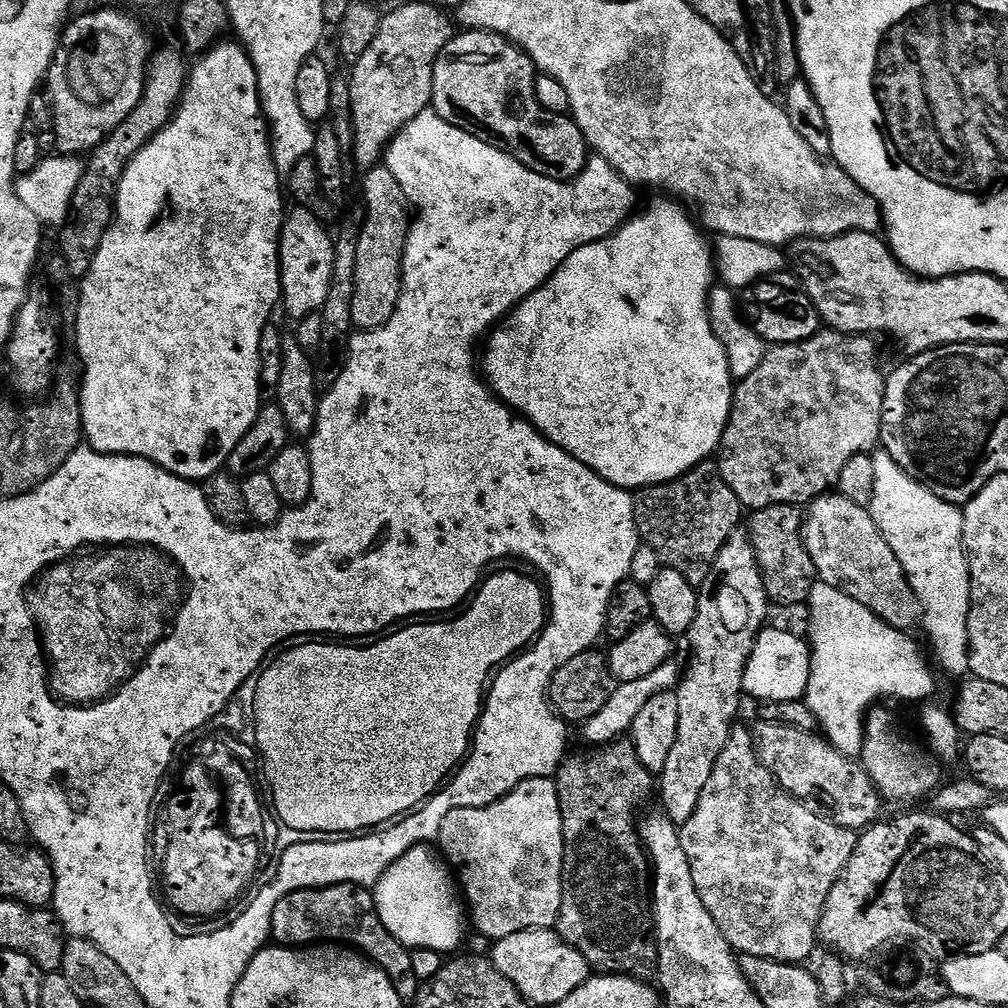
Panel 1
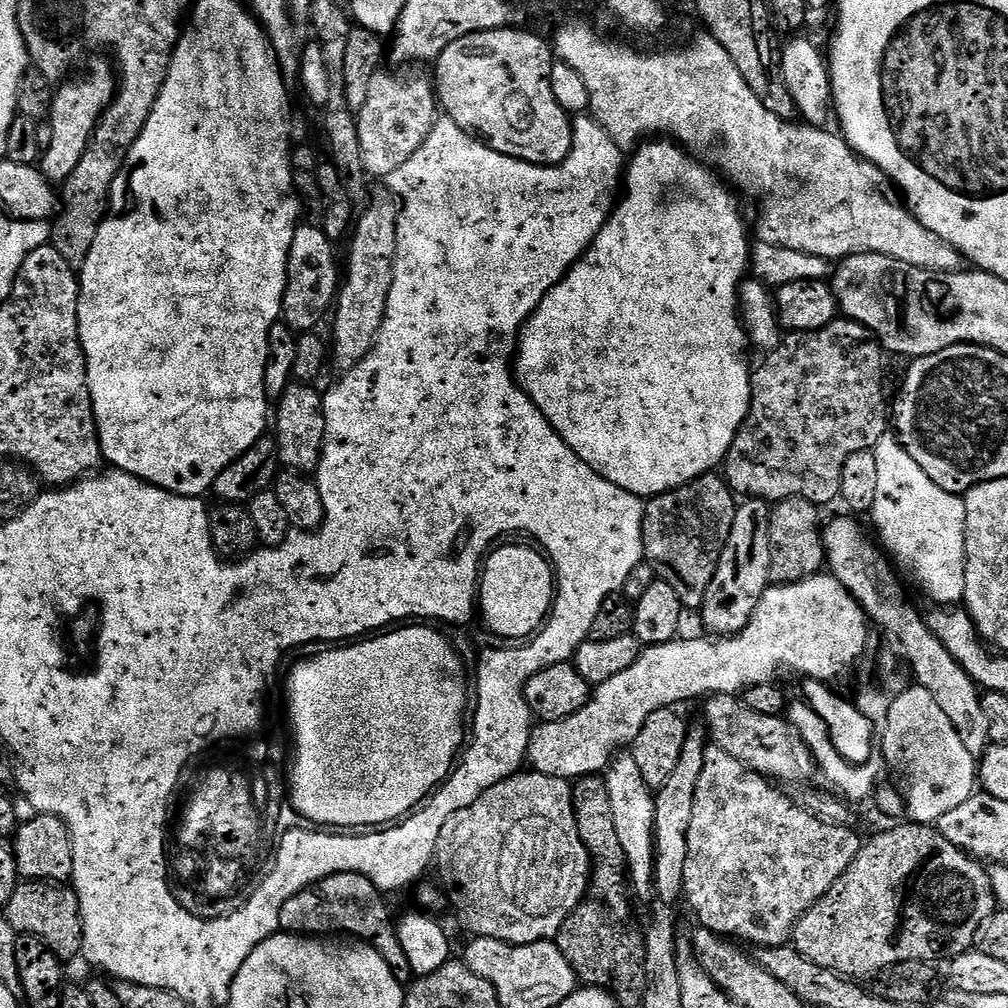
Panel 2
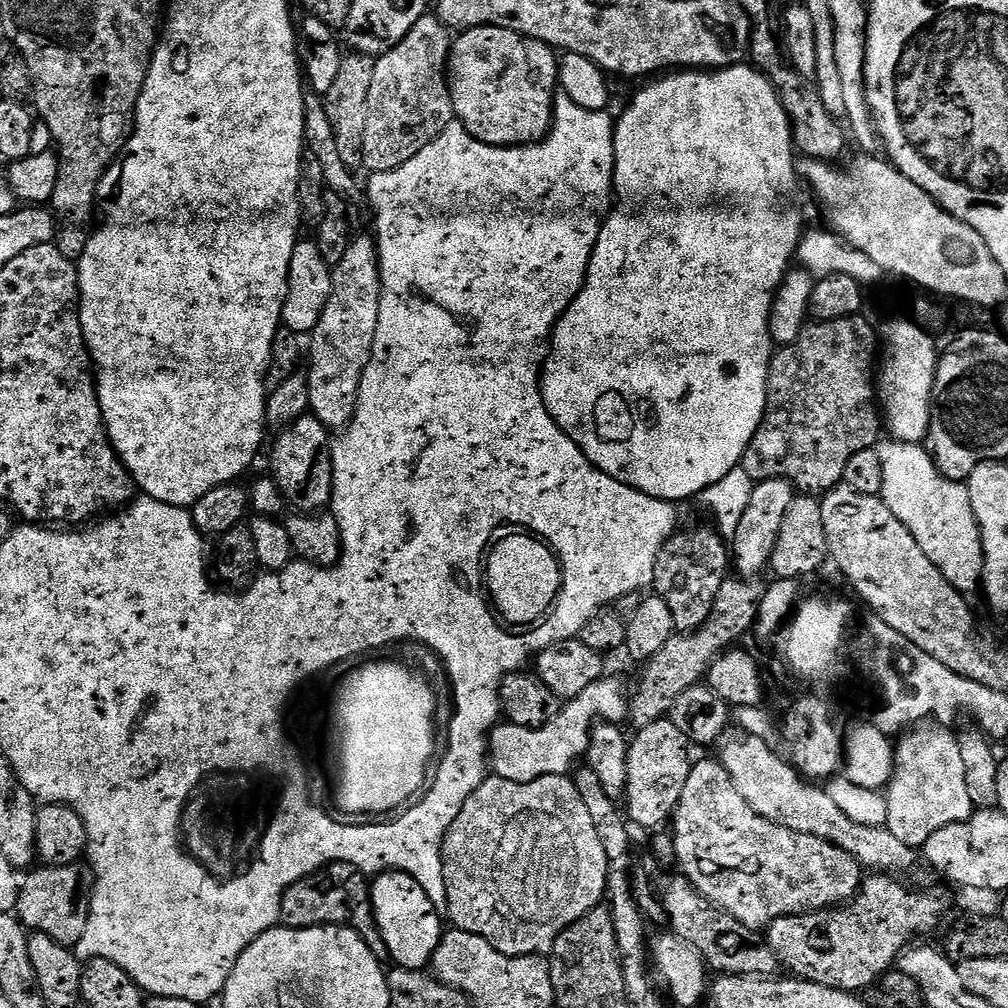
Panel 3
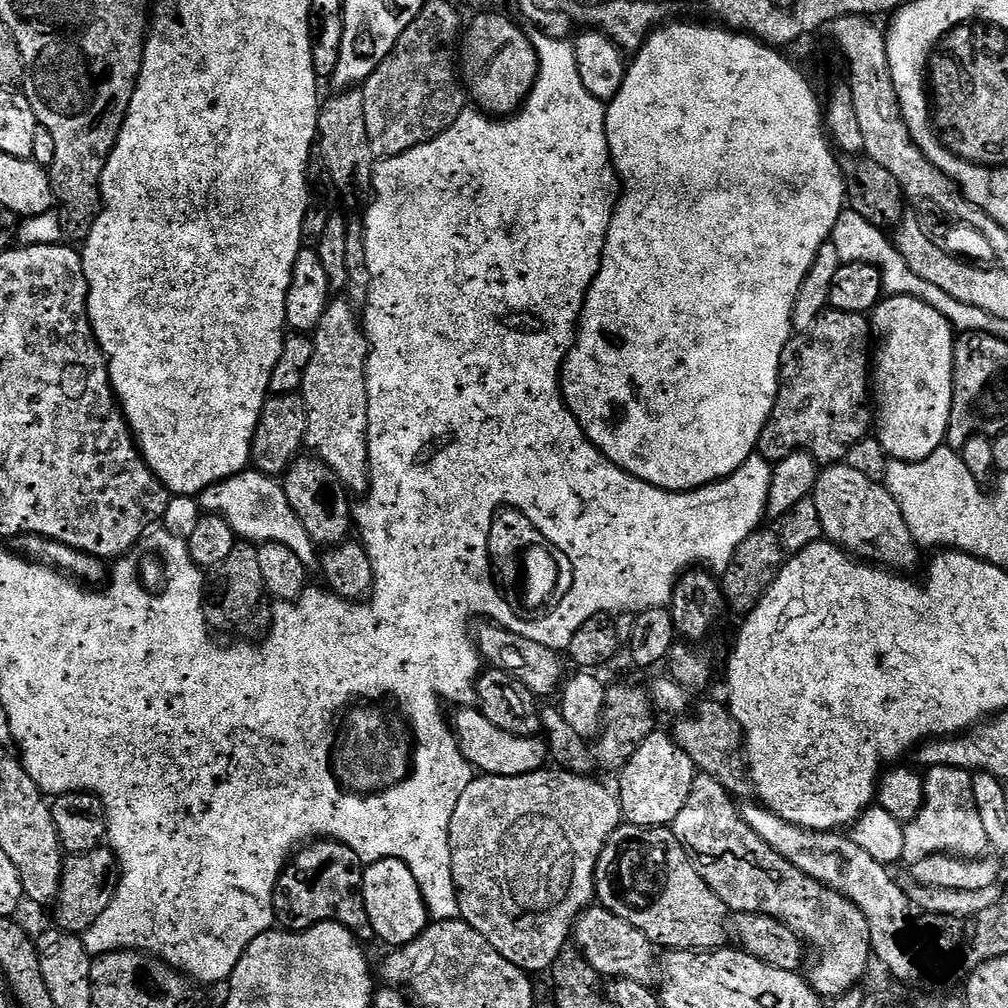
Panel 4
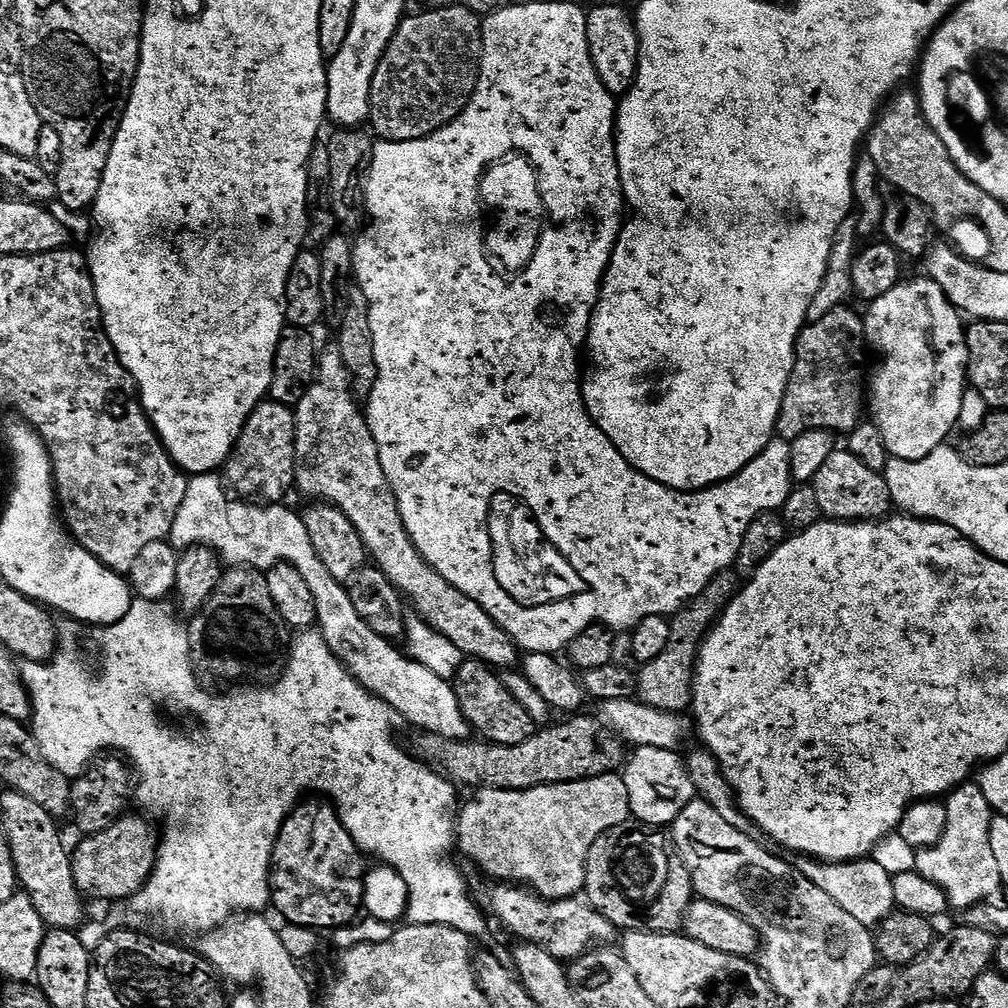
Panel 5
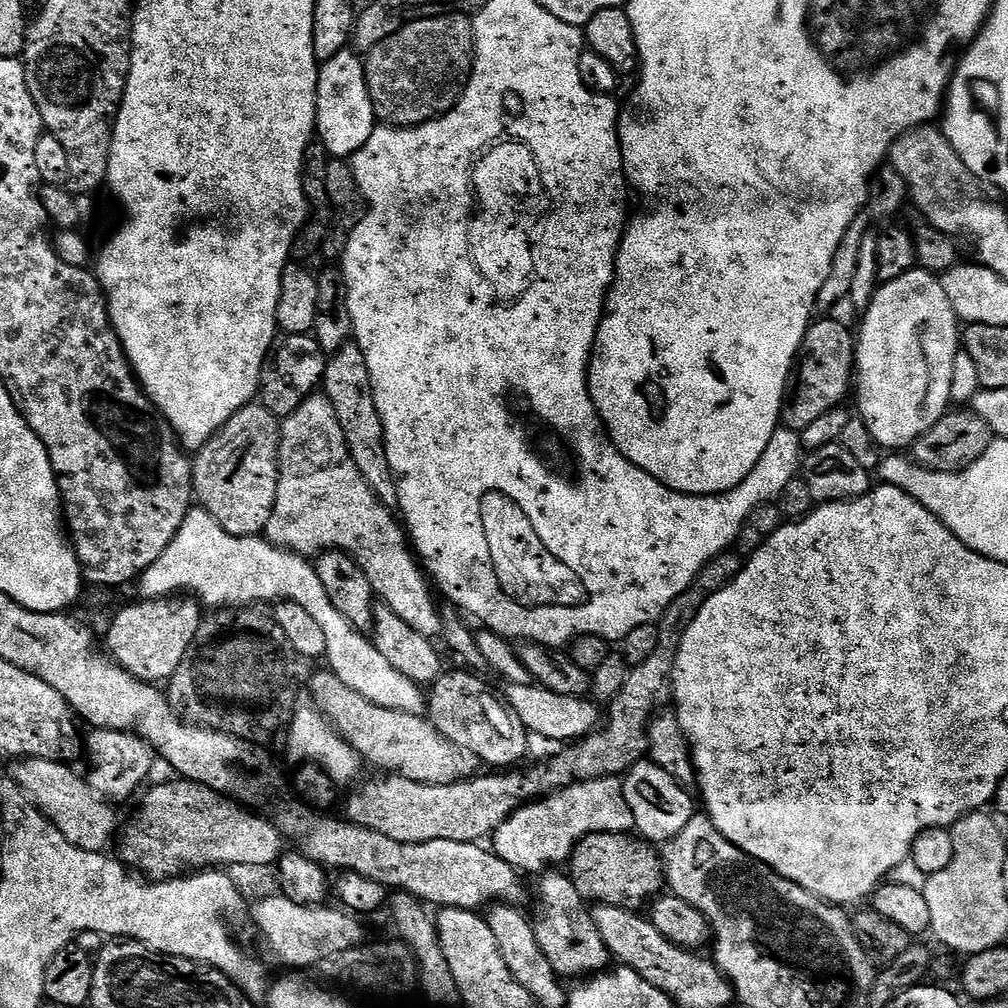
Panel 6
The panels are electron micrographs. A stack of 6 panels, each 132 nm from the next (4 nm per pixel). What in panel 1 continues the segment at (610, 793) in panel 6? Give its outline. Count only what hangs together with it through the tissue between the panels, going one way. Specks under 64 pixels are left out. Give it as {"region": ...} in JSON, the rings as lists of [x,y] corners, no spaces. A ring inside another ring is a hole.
{"region":[[[553,777],[530,778],[510,794],[481,808],[450,810],[442,818],[438,848],[454,869],[470,913],[470,924],[492,942],[522,930],[555,929],[564,893],[564,819]]]}

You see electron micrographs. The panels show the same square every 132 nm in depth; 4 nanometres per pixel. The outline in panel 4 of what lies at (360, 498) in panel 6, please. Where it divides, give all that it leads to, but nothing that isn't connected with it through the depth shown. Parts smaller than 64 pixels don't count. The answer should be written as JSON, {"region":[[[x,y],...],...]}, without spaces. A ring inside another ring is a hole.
{"region":[[[333,299],[329,303],[328,308],[322,314],[322,318],[318,322],[316,331],[311,333],[312,342],[312,357],[310,358],[310,366],[306,366],[306,378],[302,382],[299,395],[304,402],[304,413],[306,414],[306,432],[304,434],[304,444],[307,451],[311,453],[315,459],[318,459],[332,472],[333,477],[341,485],[345,484],[352,492],[360,492],[359,494],[367,493],[368,491],[368,395],[364,386],[364,367],[368,364],[368,342],[364,334],[361,321],[352,313],[352,308],[344,300]],[[484,622],[480,629],[475,629],[474,643],[476,651],[480,653],[481,661],[489,669],[505,672],[513,684],[519,686],[525,693],[533,697],[557,695],[562,681],[565,679],[565,661],[561,653],[555,648],[547,648],[539,642],[530,642],[530,638],[522,638],[519,631],[501,628],[495,622]],[[560,656],[561,660],[560,661]],[[564,663],[564,664],[563,664]],[[533,692],[533,693],[532,693]]]}

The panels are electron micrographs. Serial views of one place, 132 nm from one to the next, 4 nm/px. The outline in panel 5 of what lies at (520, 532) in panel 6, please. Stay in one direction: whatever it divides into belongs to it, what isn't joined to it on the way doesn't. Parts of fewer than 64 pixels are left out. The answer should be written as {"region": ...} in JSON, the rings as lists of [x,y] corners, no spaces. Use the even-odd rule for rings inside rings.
{"region":[[[501,494],[488,505],[488,532],[494,532],[494,528],[502,526],[494,522],[500,516],[506,524],[506,542],[502,550],[508,550],[508,556],[504,560],[506,564],[510,560],[512,564],[520,566],[522,572],[526,572],[526,580],[518,578],[518,590],[522,588],[524,596],[510,594],[506,586],[498,586],[499,591],[505,592],[511,600],[518,602],[524,608],[541,608],[547,604],[557,604],[564,596],[585,591],[586,587],[575,572],[575,567],[570,566],[570,562],[564,559],[556,547],[546,539],[544,531],[540,528],[540,521],[535,520],[531,512],[519,503],[516,497]]]}

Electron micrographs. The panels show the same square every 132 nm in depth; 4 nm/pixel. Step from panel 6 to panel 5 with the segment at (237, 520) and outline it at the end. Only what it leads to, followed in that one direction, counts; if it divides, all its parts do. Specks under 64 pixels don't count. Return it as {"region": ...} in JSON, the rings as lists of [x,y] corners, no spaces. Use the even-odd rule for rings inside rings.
{"region":[[[271,398],[257,404],[228,456],[222,476],[227,487],[233,493],[241,492],[236,493],[241,497],[259,498],[264,502],[283,501],[283,496],[293,491],[296,482],[295,411]]]}

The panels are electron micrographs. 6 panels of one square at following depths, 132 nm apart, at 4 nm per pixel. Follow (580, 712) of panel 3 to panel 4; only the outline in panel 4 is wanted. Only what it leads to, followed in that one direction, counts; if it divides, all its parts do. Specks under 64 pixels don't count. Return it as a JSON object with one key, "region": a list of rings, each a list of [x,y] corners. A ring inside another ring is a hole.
{"region":[[[476,706],[461,707],[456,716],[454,735],[462,754],[477,773],[485,776],[525,776],[541,771],[549,759],[548,745],[543,739],[533,736],[514,736],[494,726]]]}

